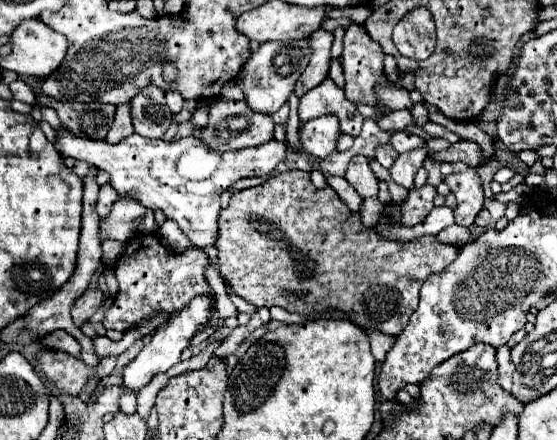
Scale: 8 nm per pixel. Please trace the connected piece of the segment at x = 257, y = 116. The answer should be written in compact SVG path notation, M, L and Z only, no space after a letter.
M216 99L210 105L208 125L200 133L200 141L210 147L212 151L230 151L230 149L244 149L244 147L258 147L262 143L272 141L274 121L270 115L252 111L244 101L232 99Z

